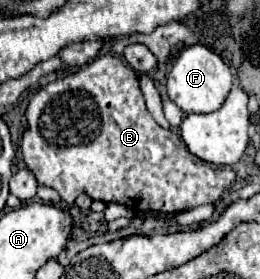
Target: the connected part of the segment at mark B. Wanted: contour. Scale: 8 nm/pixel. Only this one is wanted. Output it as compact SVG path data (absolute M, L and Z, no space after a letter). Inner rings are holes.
M97 56L93 58L89 64L85 64L83 68L79 68L75 74L69 74L69 76L63 76L63 78L57 78L55 82L49 82L47 86L39 88L39 92L31 98L27 110L25 110L25 118L27 118L27 130L23 132L23 140L21 140L21 152L23 152L23 160L27 164L29 170L35 172L37 176L37 182L39 184L45 184L45 186L51 186L59 192L61 200L67 202L69 206L73 206L75 198L79 194L89 194L93 200L101 200L101 202L119 202L119 204L125 204L129 210L141 210L141 212L163 212L163 214L175 214L175 212L183 212L183 210L189 210L189 208L195 208L199 204L207 204L207 202L219 202L221 194L235 182L235 172L229 170L229 166L213 166L213 164L207 164L203 160L199 160L197 156L193 156L189 152L189 148L185 146L185 142L181 140L181 136L173 130L165 130L161 128L153 116L147 112L145 108L145 98L141 94L141 88L139 88L139 78L135 74L133 68L129 68L123 60L115 58L115 56Z

